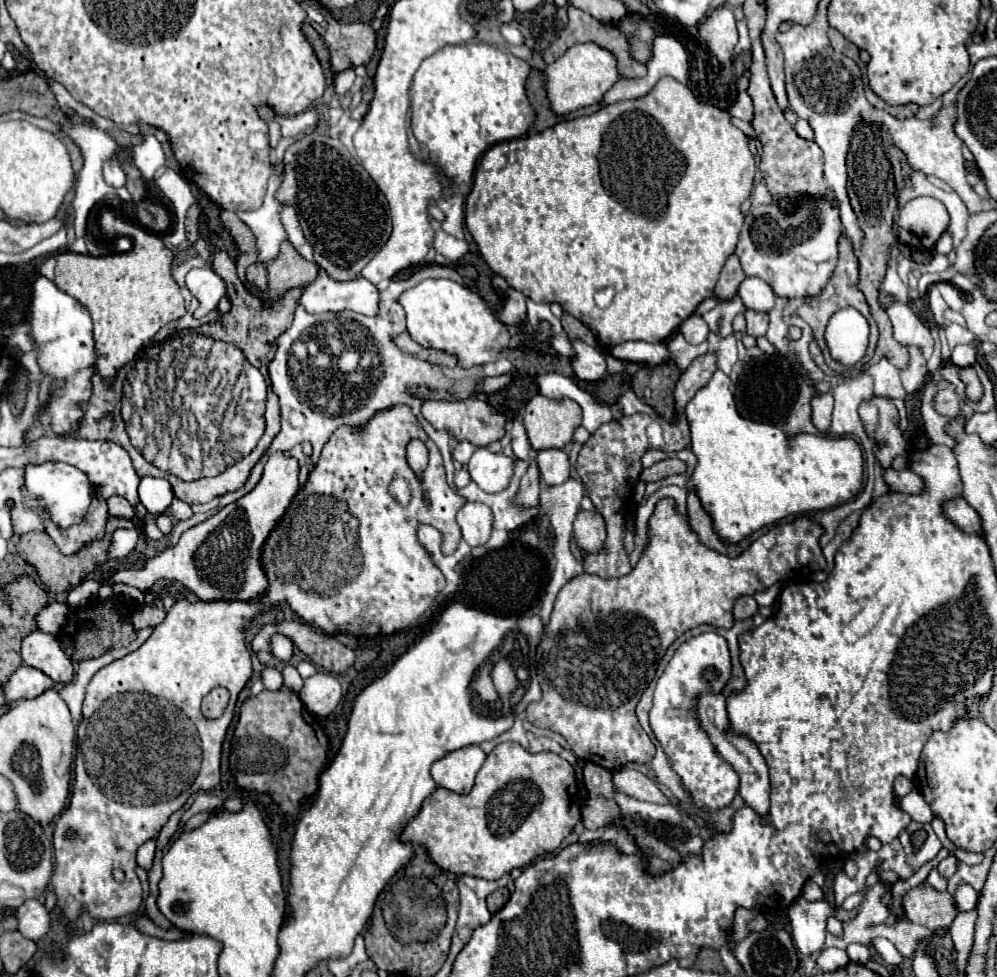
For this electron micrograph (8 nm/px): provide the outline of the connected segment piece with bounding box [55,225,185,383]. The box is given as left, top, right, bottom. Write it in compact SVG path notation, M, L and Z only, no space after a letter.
M133 225L133 233L129 231L133 239L133 249L127 253L115 253L107 257L93 257L93 255L79 255L73 251L61 251L57 253L57 269L55 269L55 283L59 289L75 297L83 307L87 307L93 323L95 323L95 347L97 347L97 371L103 375L107 383L113 381L113 375L119 367L129 363L135 353L153 339L153 335L161 329L161 325L183 317L185 305L183 297L179 293L179 287L175 279L171 277L171 261L173 251L161 241L157 233L151 233L147 229L141 229Z

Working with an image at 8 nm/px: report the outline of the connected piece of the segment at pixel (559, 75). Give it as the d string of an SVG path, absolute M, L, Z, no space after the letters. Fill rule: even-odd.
M579 43L569 47L563 57L559 57L545 69L545 73L547 73L547 97L551 101L553 111L559 115L599 103L605 91L609 91L619 79L617 59L613 59L611 51L597 47L597 43Z

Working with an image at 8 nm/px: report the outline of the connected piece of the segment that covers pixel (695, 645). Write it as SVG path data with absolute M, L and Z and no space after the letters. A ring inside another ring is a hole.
M701 633L685 641L669 661L665 673L657 681L653 709L649 713L649 723L659 739L659 745L669 755L673 769L683 779L683 785L691 793L695 805L719 809L727 807L737 793L739 777L729 763L715 751L713 743L699 727L695 715L695 695L701 691L719 693L731 675L731 657L727 641L717 633Z

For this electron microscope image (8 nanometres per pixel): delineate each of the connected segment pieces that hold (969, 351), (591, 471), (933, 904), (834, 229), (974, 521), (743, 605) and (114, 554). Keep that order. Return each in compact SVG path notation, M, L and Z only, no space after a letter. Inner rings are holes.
M977 339L977 341L971 341L967 345L961 345L959 349L953 349L953 355L951 355L953 363L959 367L971 367L975 363L975 349L979 343L981 341Z
M635 413L635 415L613 419L611 423L601 425L589 437L589 441L581 447L579 457L577 457L577 473L581 475L587 497L593 501L597 513L601 513L607 523L605 549L601 553L587 555L583 559L583 569L585 569L585 573L599 575L603 579L621 577L633 569L629 563L627 551L625 551L625 543L623 543L625 531L623 529L625 529L625 509L633 499L631 495L633 495L635 483L639 481L639 473L643 471L641 461L637 461L637 459L641 459L641 455L647 451L647 437L645 437L647 419L643 419L643 417L645 415Z
M921 883L903 895L903 911L909 921L925 925L929 931L939 935L947 933L955 919L955 905L949 893L939 893L927 883Z
M799 197L793 205L793 209L783 211L777 201L769 205L755 207L743 221L739 241L735 255L741 261L741 267L747 277L761 277L767 281L777 297L793 299L793 297L815 297L825 289L825 283L831 279L835 265L837 265L837 253L839 253L839 237L843 233L837 201L833 197Z
M955 499L949 501L945 505L945 515L963 531L969 533L981 533L981 523L979 523L979 515L967 505L965 499Z
M741 596L735 601L735 607L733 607L735 619L747 619L755 613L757 613L757 603L752 596Z
M135 529L129 532L118 532L116 530L112 535L112 544L108 549L108 559L117 559L117 557L125 557L127 553L131 553L135 549L137 543L137 533ZM135 535L135 537L131 537Z

